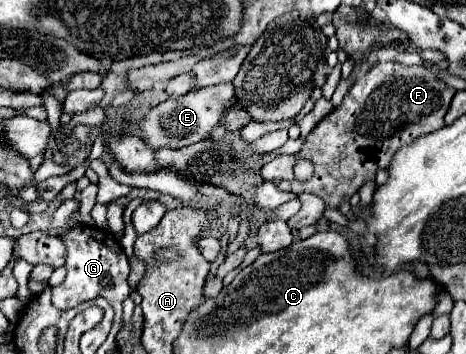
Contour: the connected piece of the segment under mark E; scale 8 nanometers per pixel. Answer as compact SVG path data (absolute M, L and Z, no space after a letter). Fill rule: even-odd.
M221 83L221 85L197 89L193 93L187 93L187 95L181 95L181 97L175 97L157 105L155 109L147 113L147 117L141 123L145 143L153 149L157 147L179 149L179 147L187 147L191 143L203 141L213 131L213 127L219 125L231 97L233 97L233 85Z

